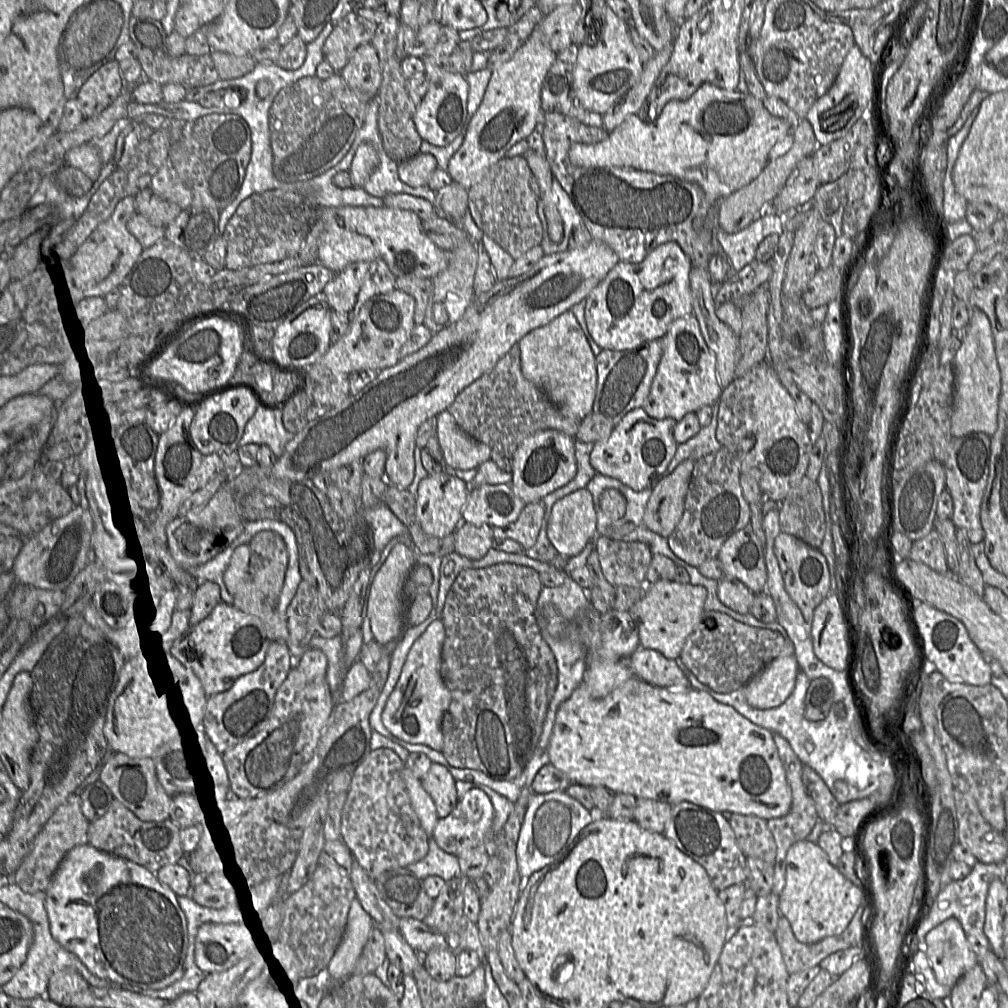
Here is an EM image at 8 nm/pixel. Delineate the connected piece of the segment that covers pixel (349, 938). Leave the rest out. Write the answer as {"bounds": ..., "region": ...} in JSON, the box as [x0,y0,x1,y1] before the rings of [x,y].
{"bounds":[327,897,373,981],"region":[[[355,897],[350,905],[344,936],[327,967],[334,981],[342,981],[354,973],[373,927],[372,918]]]}

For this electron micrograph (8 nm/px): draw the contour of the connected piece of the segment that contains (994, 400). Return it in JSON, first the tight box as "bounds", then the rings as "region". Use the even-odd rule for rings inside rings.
{"bounds":[951,309,1001,438],"region":[[[973,309],[967,336],[953,360],[955,391],[951,416],[951,434],[959,438],[972,432],[993,436],[998,428],[998,410],[1001,394],[1001,373],[995,352],[995,344],[987,315]]]}

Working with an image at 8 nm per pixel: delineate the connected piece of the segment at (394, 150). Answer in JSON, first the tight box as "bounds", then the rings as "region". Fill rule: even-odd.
{"bounds":[371,15,423,163],"region":[[[389,15],[388,18],[378,24],[375,35],[371,40],[371,44],[376,48],[382,71],[382,82],[376,96],[379,101],[378,110],[378,129],[382,138],[384,149],[388,156],[397,163],[401,163],[408,160],[418,153],[420,153],[420,147],[423,142],[422,137],[418,133],[415,126],[415,114],[417,111],[417,100],[412,97],[407,87],[407,79],[403,76],[401,71],[401,61],[403,58],[399,58],[396,54],[397,47],[397,33],[400,25],[399,16]]]}

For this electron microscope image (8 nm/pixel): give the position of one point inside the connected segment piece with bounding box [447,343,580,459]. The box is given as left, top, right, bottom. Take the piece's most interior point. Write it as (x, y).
(502, 408)

